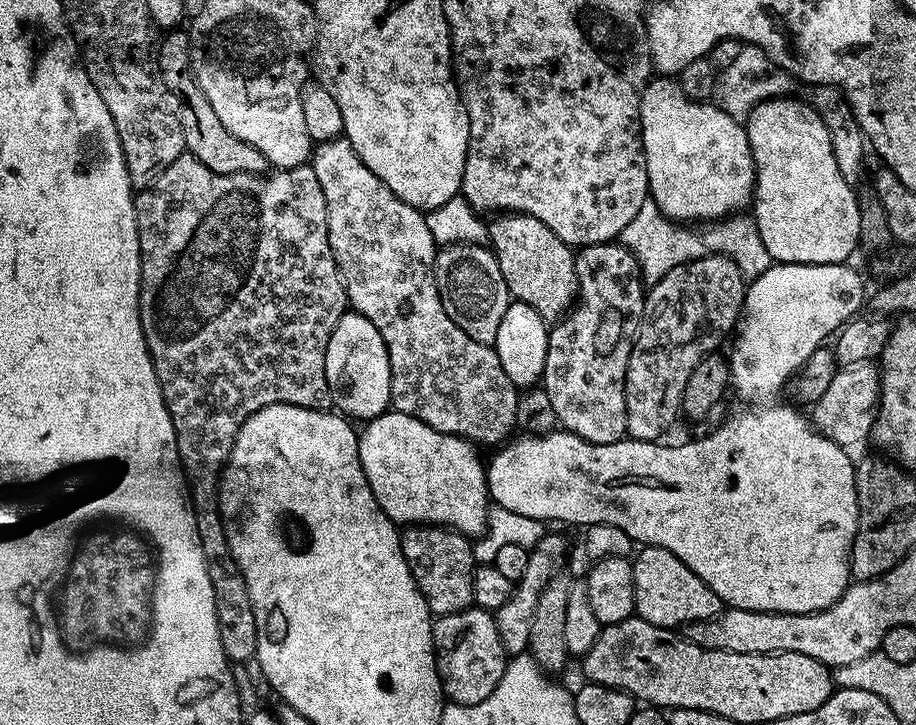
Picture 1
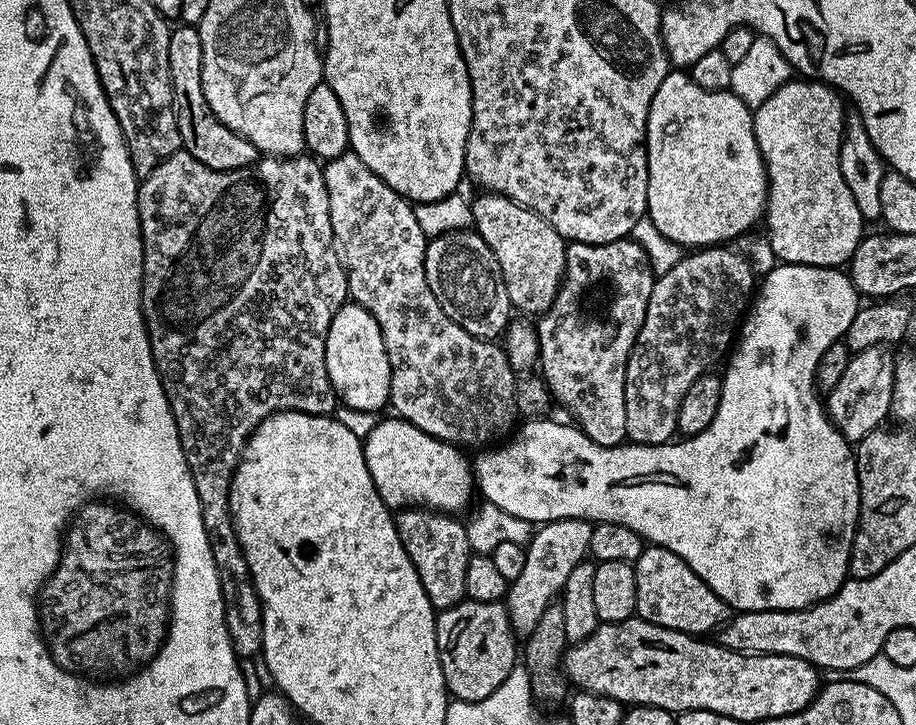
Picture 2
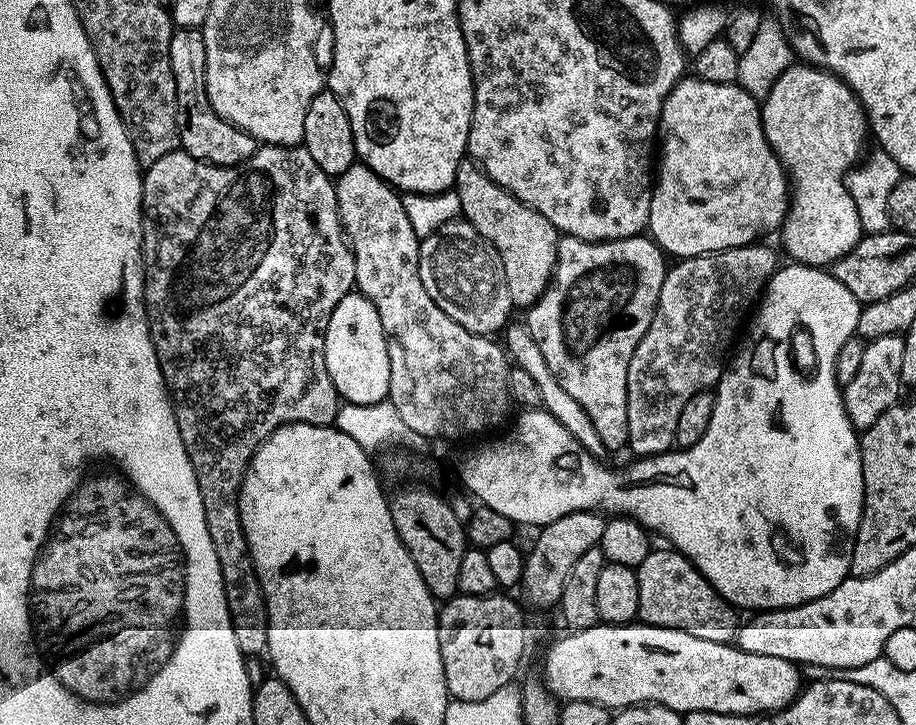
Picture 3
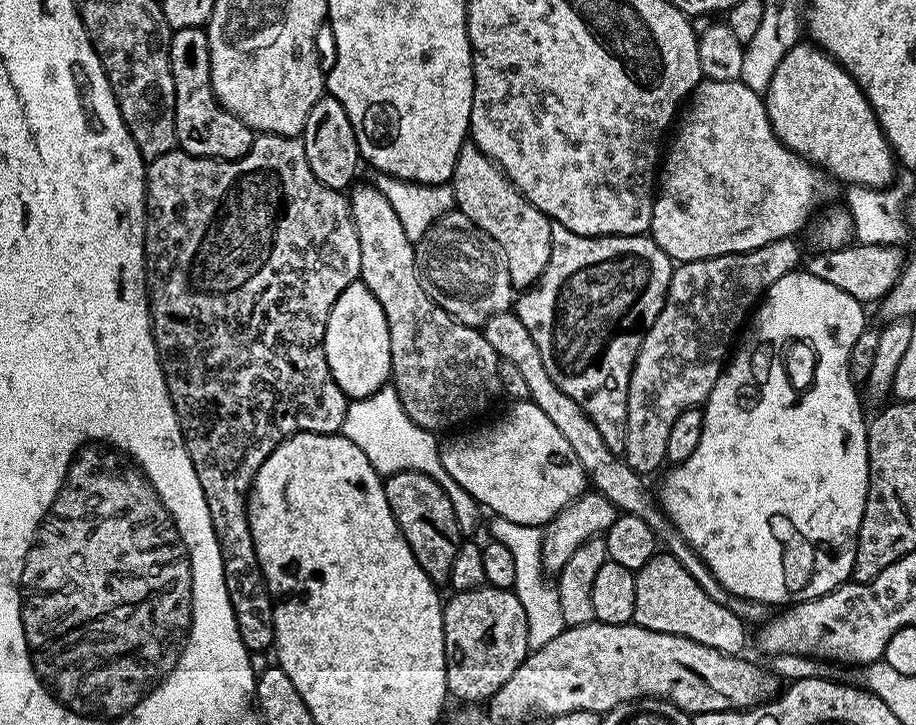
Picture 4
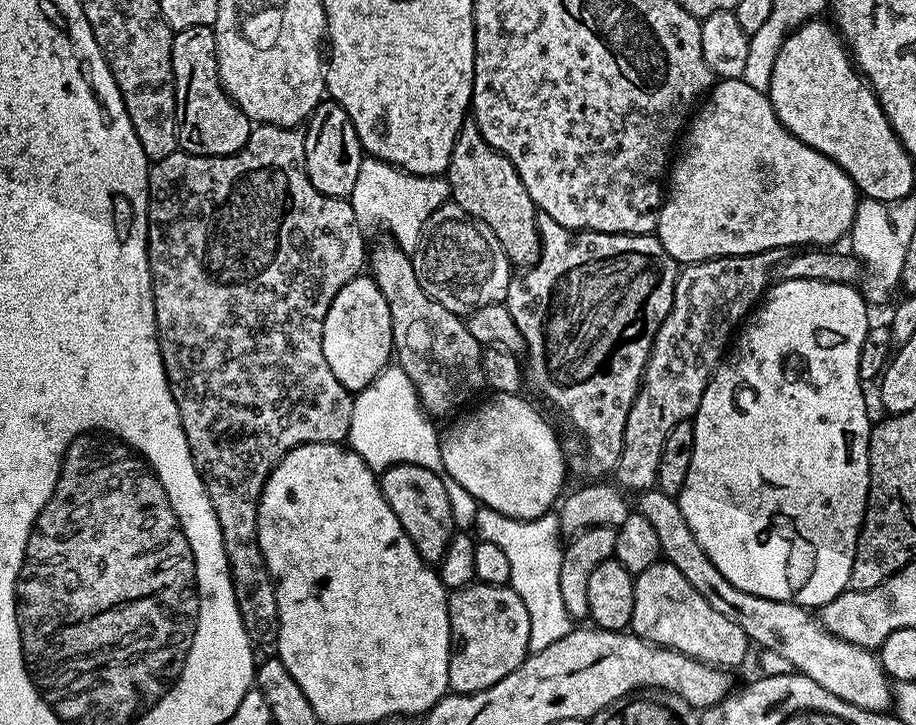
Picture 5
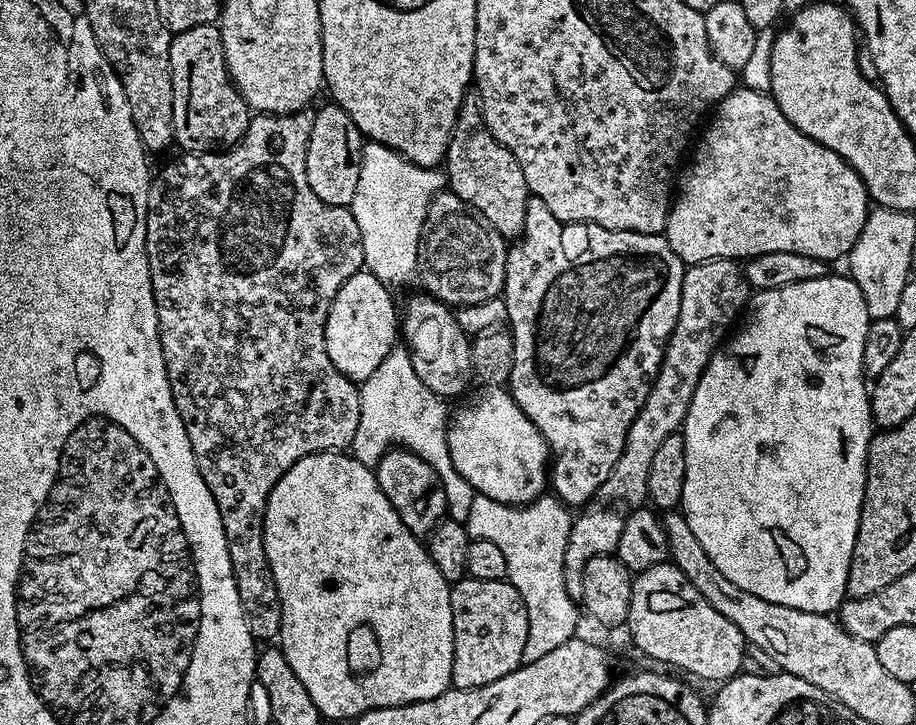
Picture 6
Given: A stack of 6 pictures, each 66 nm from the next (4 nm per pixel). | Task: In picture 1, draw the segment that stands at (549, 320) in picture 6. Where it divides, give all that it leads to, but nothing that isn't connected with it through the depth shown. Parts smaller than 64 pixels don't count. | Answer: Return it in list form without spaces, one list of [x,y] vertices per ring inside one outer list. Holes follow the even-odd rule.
[[[619,242],[591,244],[579,249],[575,258],[576,299],[567,315],[551,325],[542,387],[549,395],[557,425],[563,431],[572,432],[591,444],[609,444],[628,436],[624,383],[632,341],[643,313],[646,285],[632,252]]]

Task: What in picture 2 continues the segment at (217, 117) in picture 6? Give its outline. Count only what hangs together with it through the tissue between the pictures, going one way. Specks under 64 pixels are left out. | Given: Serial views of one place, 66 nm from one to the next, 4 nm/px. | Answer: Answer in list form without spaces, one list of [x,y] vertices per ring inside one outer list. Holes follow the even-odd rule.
[[[178,26],[172,28],[170,34],[170,74],[172,75],[172,105],[176,108],[176,121],[180,131],[180,143],[183,151],[189,152],[198,162],[210,166],[210,170],[229,172],[235,168],[249,168],[251,164],[261,159],[262,153],[256,149],[254,142],[246,142],[234,130],[230,130],[210,110],[210,102],[206,102],[206,94],[202,90],[202,42],[200,41],[200,29],[196,26]]]

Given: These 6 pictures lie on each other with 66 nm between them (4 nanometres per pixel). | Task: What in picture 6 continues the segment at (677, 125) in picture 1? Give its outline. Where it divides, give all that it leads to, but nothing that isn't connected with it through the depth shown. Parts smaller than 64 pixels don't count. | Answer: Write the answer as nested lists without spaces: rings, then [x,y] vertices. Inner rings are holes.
[[[743,86],[733,88],[732,93],[716,105],[703,132],[699,137],[700,145],[698,145],[699,140],[695,145],[696,153],[694,153],[695,148],[691,153],[692,165],[689,166],[684,181],[681,184],[679,181],[678,191],[675,193],[672,209],[668,211],[668,221],[663,230],[670,250],[674,250],[674,254],[678,254],[678,258],[683,260],[685,265],[701,264],[718,258],[740,262],[747,257],[774,250],[794,250],[794,254],[810,254],[810,258],[818,258],[825,262],[833,262],[832,260],[838,259],[839,256],[840,259],[847,257],[854,242],[858,242],[858,234],[862,234],[862,226],[866,226],[866,218],[870,211],[870,197],[866,186],[858,173],[838,154],[834,154],[834,150],[826,150],[826,146],[814,142],[814,138],[802,134],[802,130],[795,128],[790,118],[782,114],[782,110],[769,93],[750,90]]]

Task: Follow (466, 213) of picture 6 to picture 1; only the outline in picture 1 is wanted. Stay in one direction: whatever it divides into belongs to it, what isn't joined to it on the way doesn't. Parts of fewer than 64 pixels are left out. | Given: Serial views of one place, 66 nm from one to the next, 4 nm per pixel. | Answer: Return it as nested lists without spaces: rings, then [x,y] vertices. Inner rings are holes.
[[[445,244],[437,251],[435,269],[435,284],[447,316],[474,341],[493,345],[498,325],[512,299],[491,247]]]

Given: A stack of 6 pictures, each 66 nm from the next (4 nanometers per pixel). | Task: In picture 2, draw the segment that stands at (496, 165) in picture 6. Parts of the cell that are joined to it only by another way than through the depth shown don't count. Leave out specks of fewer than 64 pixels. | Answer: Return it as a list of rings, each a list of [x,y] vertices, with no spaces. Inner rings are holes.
[[[487,190],[471,201],[474,230],[494,250],[498,266],[505,280],[506,293],[513,309],[520,314],[542,314],[554,302],[564,280],[566,266],[566,241],[564,237],[534,210]]]

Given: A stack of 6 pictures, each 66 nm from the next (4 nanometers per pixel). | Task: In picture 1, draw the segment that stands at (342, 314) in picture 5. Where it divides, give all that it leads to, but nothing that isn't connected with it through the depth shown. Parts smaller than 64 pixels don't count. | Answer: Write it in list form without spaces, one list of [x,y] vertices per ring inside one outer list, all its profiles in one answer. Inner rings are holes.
[[[345,311],[344,315],[338,318],[338,322],[330,334],[330,342],[326,346],[326,382],[331,403],[337,404],[335,407],[353,421],[367,422],[375,416],[381,416],[382,413],[389,411],[392,395],[390,394],[388,351],[382,342],[382,334],[378,334],[374,322],[370,322],[360,312]]]

